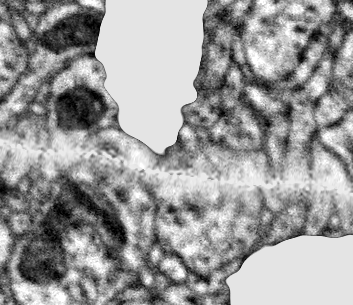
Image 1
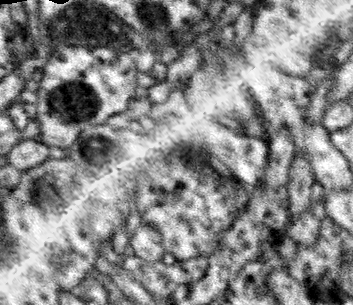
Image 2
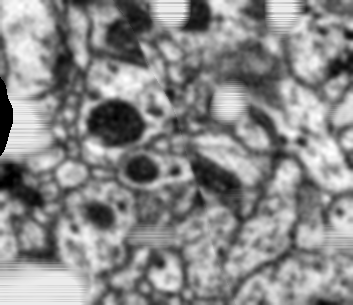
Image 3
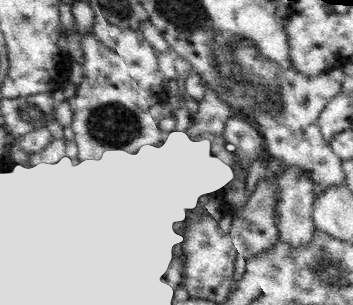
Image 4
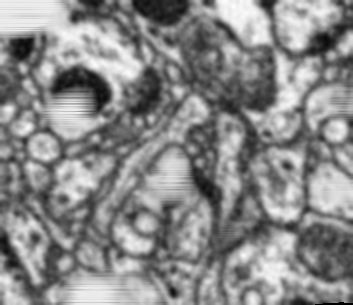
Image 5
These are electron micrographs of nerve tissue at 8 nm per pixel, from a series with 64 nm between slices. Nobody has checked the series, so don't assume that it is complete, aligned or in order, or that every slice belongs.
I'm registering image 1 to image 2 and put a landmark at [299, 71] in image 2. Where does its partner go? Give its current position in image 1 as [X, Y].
[286, 75]

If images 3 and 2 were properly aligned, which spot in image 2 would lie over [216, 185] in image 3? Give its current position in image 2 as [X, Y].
[204, 173]

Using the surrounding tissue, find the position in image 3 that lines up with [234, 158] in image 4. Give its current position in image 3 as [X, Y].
[242, 159]

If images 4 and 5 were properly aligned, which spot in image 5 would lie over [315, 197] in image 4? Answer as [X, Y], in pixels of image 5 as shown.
[307, 181]

